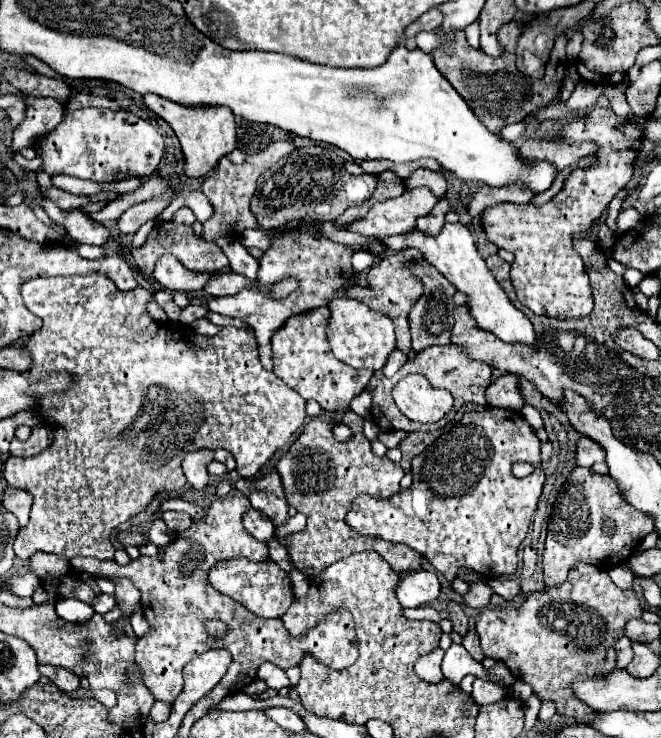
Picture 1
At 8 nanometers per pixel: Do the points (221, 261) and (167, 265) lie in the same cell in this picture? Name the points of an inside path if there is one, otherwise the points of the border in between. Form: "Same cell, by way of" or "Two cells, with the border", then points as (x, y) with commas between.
Two cells, with the border (152, 278), (156, 262), (164, 254), (175, 256), (185, 268), (193, 272), (213, 273)

